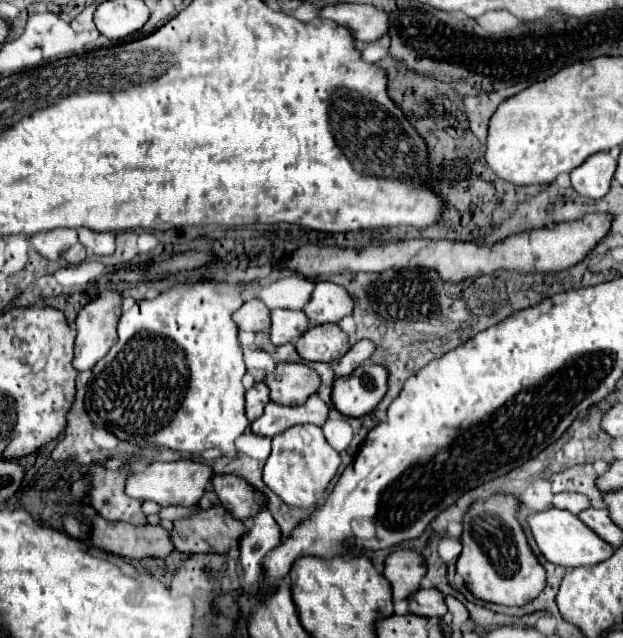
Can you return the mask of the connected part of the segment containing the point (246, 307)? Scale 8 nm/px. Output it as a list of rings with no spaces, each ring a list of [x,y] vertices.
[[[260,299],[246,301],[236,313],[234,321],[242,331],[268,331],[270,329],[270,309]]]

